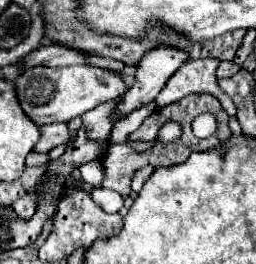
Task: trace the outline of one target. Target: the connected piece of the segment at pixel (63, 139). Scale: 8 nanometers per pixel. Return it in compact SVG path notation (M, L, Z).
M65 122L59 124L49 124L41 128L41 140L35 146L35 152L49 152L51 148L59 146L59 144L69 144L71 138L71 130L65 126Z

